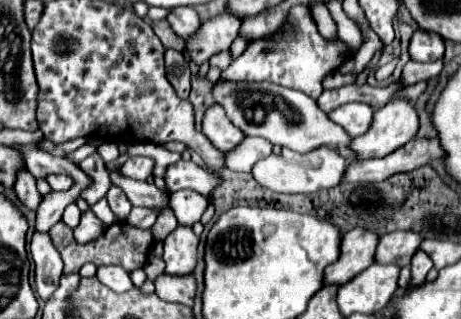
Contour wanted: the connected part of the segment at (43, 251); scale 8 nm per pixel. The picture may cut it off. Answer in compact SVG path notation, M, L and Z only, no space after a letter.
M35 232L31 240L31 256L35 262L35 288L43 302L49 300L49 296L59 286L59 278L63 272L63 262L57 250L53 248L53 242L49 234Z

